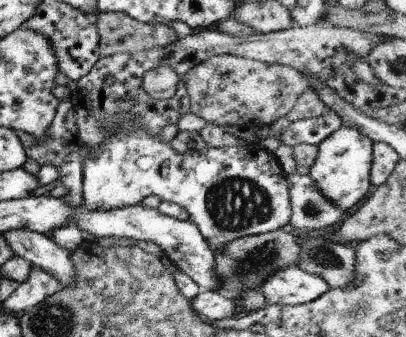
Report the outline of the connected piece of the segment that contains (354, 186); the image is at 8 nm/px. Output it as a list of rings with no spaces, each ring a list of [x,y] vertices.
[[[341,125],[317,145],[317,158],[310,166],[309,175],[317,190],[329,202],[333,202],[346,215],[371,191],[370,162],[372,159],[372,140],[357,132],[355,128]]]

